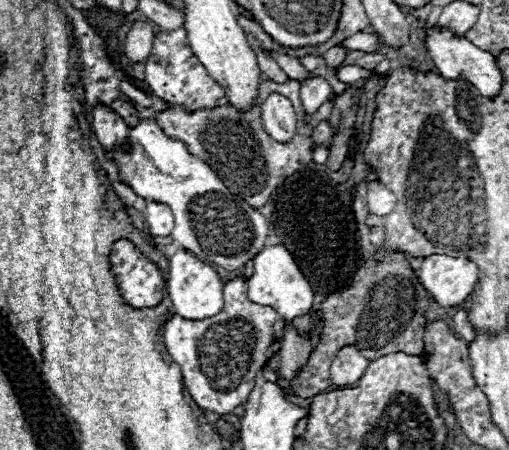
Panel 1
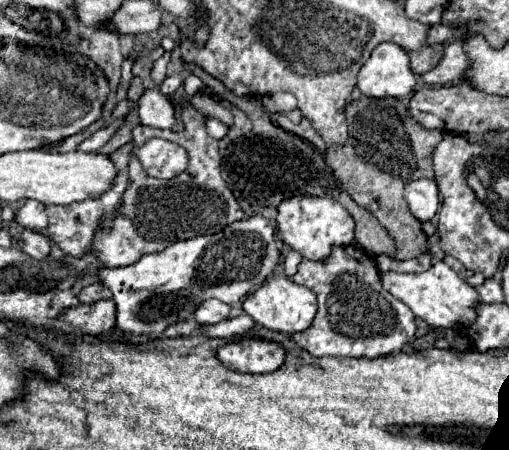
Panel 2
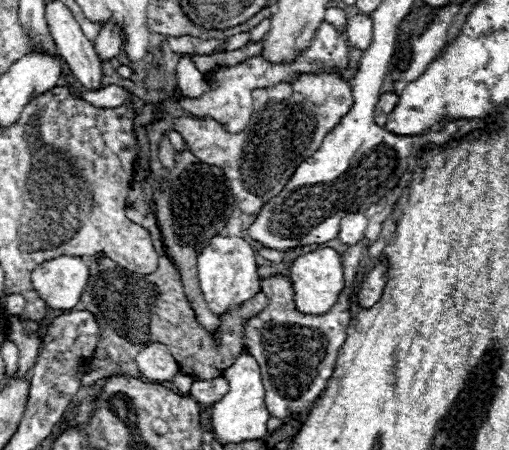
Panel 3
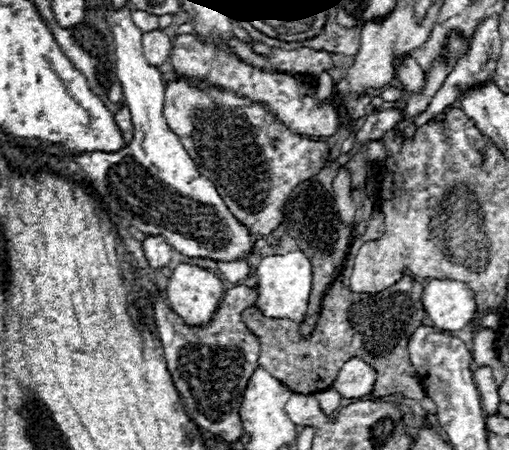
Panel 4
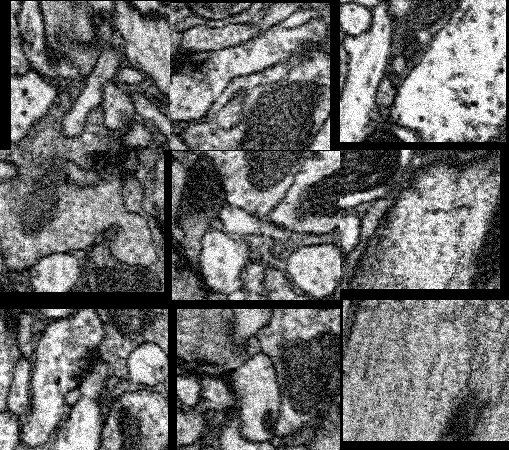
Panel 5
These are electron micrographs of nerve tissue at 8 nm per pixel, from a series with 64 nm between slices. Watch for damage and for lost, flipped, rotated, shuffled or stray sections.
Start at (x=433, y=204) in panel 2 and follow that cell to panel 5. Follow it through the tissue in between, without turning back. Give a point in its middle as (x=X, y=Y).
(x=148, y=365)

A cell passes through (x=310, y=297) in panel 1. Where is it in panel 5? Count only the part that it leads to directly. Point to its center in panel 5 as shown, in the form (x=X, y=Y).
(x=221, y=259)

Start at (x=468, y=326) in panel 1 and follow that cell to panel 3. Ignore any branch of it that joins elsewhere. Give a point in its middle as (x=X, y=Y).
(x=28, y=346)

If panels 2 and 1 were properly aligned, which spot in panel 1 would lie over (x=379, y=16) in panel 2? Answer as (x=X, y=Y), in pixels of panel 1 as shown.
(x=496, y=249)

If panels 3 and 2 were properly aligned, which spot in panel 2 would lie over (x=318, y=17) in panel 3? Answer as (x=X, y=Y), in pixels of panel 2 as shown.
(x=39, y=195)

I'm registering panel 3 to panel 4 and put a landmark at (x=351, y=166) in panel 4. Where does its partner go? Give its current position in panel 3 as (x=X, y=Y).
(x=160, y=146)

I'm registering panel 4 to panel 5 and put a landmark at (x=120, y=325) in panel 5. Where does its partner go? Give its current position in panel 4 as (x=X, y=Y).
(x=388, y=337)

